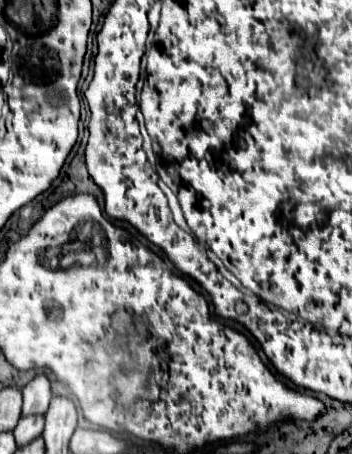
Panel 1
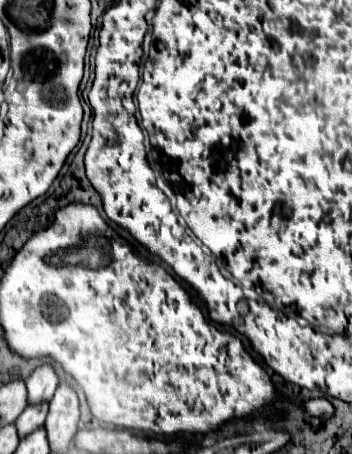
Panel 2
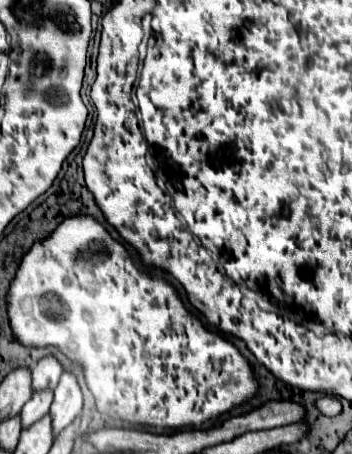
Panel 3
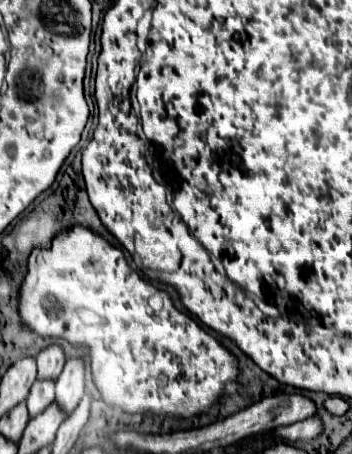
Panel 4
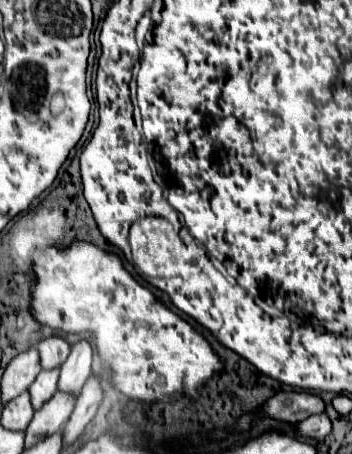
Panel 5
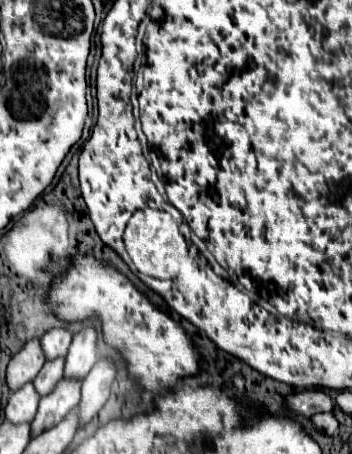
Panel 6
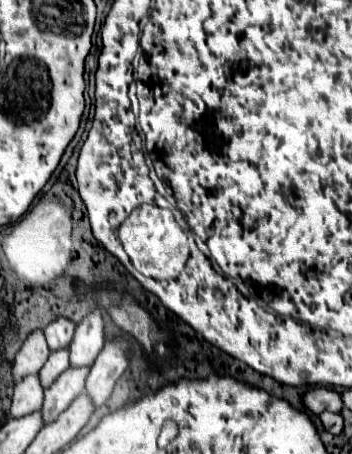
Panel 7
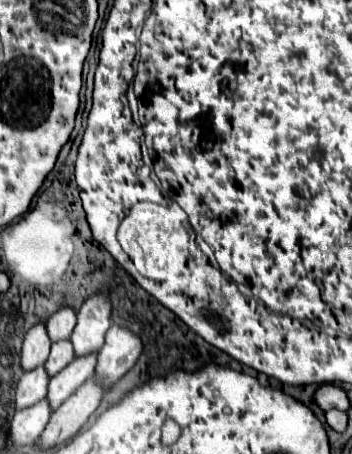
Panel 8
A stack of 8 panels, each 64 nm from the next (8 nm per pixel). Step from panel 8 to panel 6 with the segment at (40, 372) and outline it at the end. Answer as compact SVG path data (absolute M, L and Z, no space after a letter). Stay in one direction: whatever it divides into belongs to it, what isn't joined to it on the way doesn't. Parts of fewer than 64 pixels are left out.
M28 382L22 388L18 388L6 406L6 420L18 424L18 422L30 422L36 416L40 404L40 394L36 392L34 384Z

